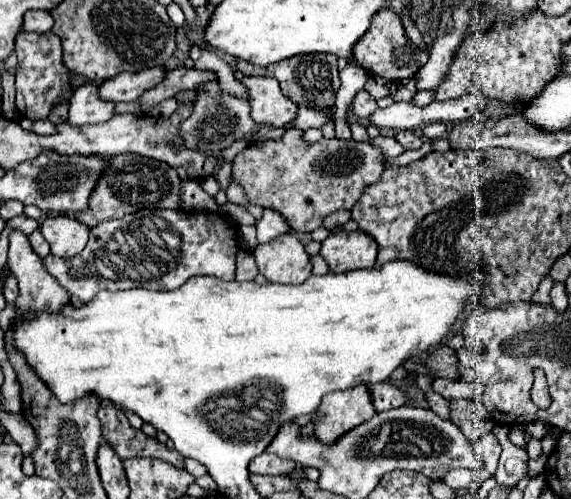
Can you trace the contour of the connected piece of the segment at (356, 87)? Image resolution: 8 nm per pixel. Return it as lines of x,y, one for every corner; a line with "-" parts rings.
347,65
347,69
341,71
341,87
337,91
337,101
335,101
335,131
339,139
349,139
351,137
351,129
347,125
347,111
351,109
351,101
355,99
355,95
365,87
367,81
367,73
361,67
353,67

